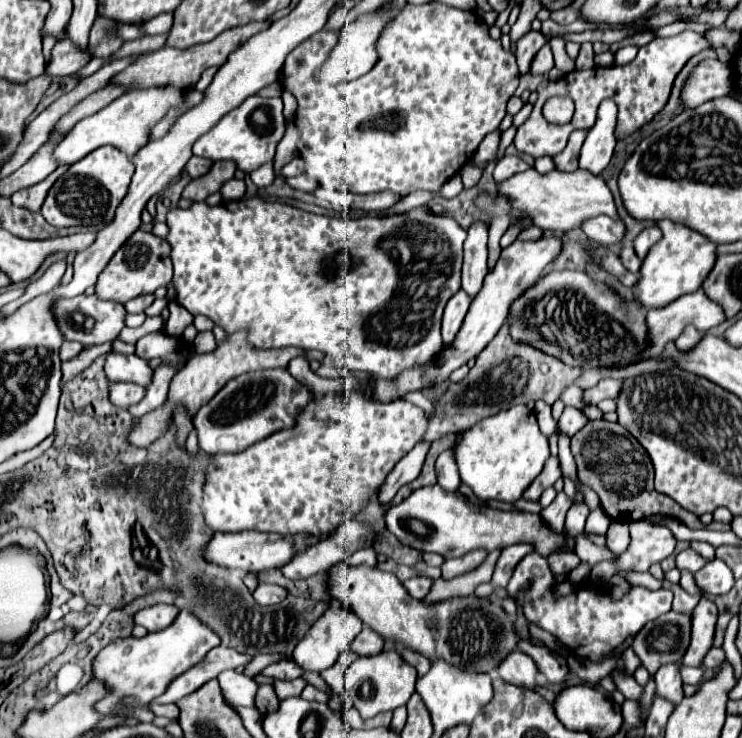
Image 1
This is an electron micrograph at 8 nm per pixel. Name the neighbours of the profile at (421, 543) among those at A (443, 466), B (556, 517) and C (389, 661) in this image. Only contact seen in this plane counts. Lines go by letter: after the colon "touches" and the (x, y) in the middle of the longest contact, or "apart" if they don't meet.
A: touches (445, 489)
B: touches (548, 524)
C: apart

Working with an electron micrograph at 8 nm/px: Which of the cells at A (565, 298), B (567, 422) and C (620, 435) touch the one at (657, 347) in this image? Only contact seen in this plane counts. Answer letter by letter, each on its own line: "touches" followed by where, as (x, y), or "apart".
A: touches (646, 335)
B: apart
C: apart

